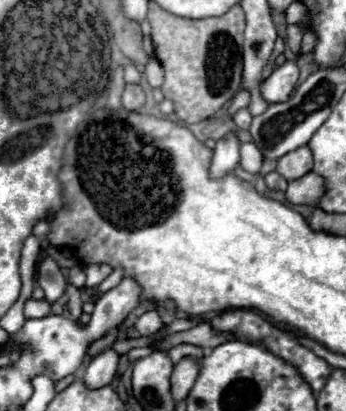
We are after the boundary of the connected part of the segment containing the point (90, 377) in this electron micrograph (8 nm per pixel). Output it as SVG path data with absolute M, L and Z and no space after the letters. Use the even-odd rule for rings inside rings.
M114 348L94 356L88 370L86 370L84 384L88 388L102 388L102 386L110 384L114 380L114 376L116 376L118 360L120 360L120 354Z

